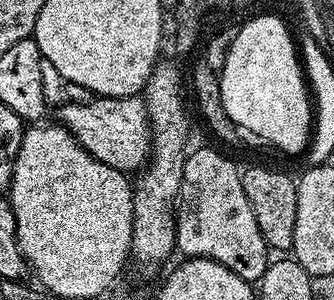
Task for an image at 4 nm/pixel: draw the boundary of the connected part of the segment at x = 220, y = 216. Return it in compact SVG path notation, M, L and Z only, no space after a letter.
M196 148L185 155L182 170L182 186L178 203L174 208L176 217L176 252L184 258L194 260L213 260L226 270L234 270L238 278L249 282L259 282L266 274L270 263L270 249L258 230L258 221L254 219L254 210L250 210L250 198L242 190L241 169L228 156L223 156L216 148Z

